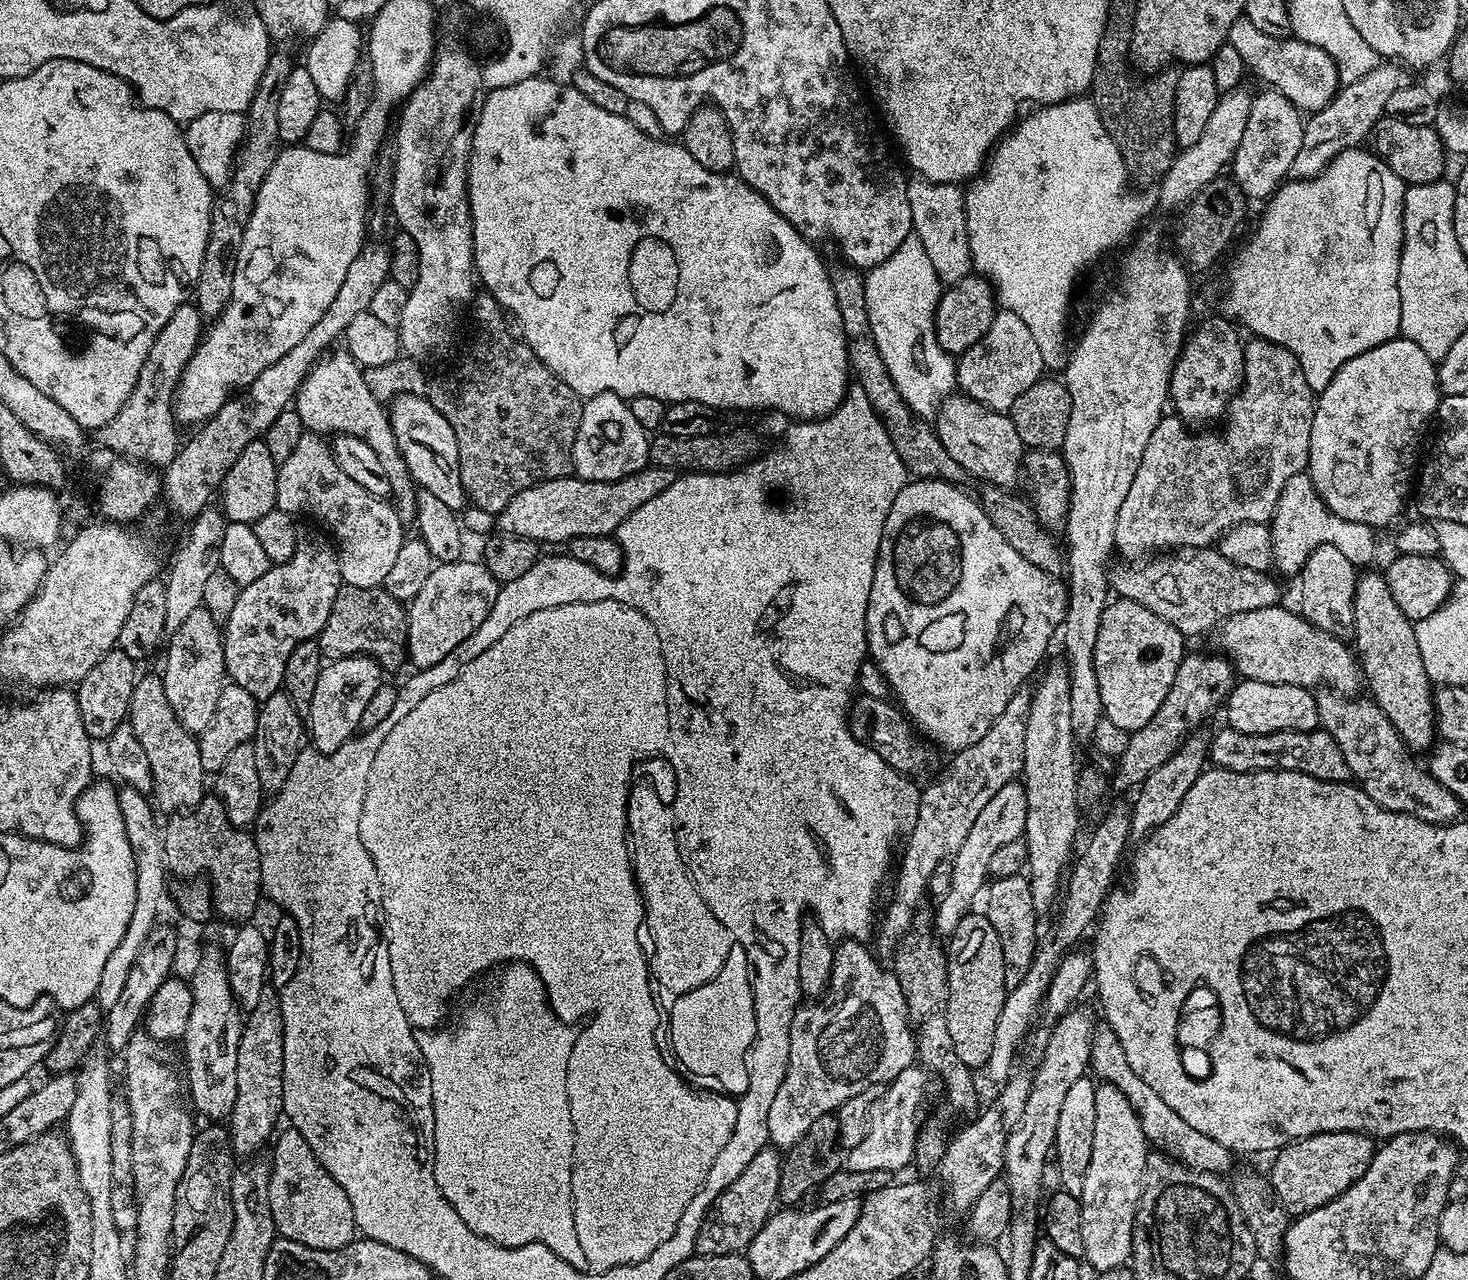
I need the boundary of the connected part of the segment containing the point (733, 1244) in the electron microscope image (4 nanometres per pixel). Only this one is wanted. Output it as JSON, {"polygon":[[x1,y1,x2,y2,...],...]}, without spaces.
{"polygon":[[775,1147,758,1150,750,1166,738,1174,738,1179,720,1195,718,1203,708,1218,702,1222,696,1239,697,1256,735,1256,747,1249,748,1243,758,1234,758,1230,767,1222,777,1207,779,1194,779,1176,782,1156]]}

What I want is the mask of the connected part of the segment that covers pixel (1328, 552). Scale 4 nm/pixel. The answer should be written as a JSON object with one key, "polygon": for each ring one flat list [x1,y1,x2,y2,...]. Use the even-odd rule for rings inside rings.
{"polygon":[[1321,544,1313,550,1310,558,1300,571,1300,607,1305,620,1308,620,1318,630,1328,632,1332,636,1348,638,1356,631,1354,622,1354,598,1356,597,1356,582,1358,568,1338,550,1336,544]]}

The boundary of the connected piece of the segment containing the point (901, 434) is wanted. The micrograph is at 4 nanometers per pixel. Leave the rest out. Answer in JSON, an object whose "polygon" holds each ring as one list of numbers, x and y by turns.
{"polygon":[[851,266,835,268,831,271,834,296,838,302,838,310,842,314,844,339,848,341,848,363,851,371,860,381,859,388,866,390,866,398,870,398,876,413,884,423,886,431,894,442,894,450,898,450,898,458,908,467,913,477,922,480,946,480,949,484,959,485,960,479,965,479,966,473,950,454,946,454,946,446,936,436,936,429,927,419,916,415,908,407,908,401,902,398,896,383,890,378,888,367,884,361,884,354,878,350,874,342,874,334,870,330,870,314,866,310,868,303,868,289,861,269]]}

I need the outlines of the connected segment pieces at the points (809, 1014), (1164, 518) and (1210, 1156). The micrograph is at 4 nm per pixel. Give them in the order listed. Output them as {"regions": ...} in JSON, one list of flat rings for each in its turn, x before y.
{"regions":[[[851,938,835,945,828,988,815,1002,804,1002,793,1011,790,1022,790,1058,786,1078,778,1086,778,1094,770,1106,770,1118,766,1118,768,1139,777,1149,787,1150,807,1137,811,1128,824,1115,835,1113,854,1094,862,1094,875,1084,885,1086,902,1074,902,1070,917,1063,916,1037,908,1022,908,1007,904,991,891,971,879,964,867,943]],[[1249,339,1244,345,1244,375,1242,383,1236,395,1228,401,1228,411,1226,419,1223,421,1223,424,1225,423,1224,429,1221,432,1204,432,1201,436,1195,436,1194,433,1187,432,1187,430,1192,430,1186,427,1185,421,1181,420,1179,416,1165,414,1158,422,1154,434,1150,434,1150,442,1146,442,1146,450,1142,450,1142,462,1138,466,1138,474,1134,474,1130,494,1126,494,1126,502,1122,502,1122,510,1118,510,1118,518,1114,526,1115,549,1118,552,1120,550,1126,557,1136,560,1147,557,1157,550,1207,548,1215,545,1229,528,1234,528,1237,524,1268,524,1272,519,1276,503,1280,497,1280,485,1290,482,1290,478,1294,478,1294,474,1305,471,1308,467,1310,430,1312,429,1315,409,1316,396,1313,393,1310,382,1306,382,1306,374,1302,374,1302,366,1294,353,1270,340]],[[1097,1023,1092,1029,1092,1049,1088,1062,1091,1075,1097,1081,1111,1084,1128,1099,1130,1106,1138,1114,1142,1134,1153,1149,1164,1151,1173,1159,1196,1171,1227,1173,1227,1168,1234,1160,1233,1153,1218,1142,1214,1142,1214,1138,1206,1138,1206,1134,1198,1134,1194,1126,1182,1122,1182,1118,1178,1118,1178,1114,1174,1114,1174,1110,1170,1110,1170,1106,1166,1106,1166,1102,1162,1102,1162,1098,1158,1098,1158,1094,1154,1094,1154,1090,1150,1090,1150,1086,1146,1086,1146,1082,1142,1082,1142,1078,1134,1074,1134,1070,1130,1070,1130,1062,1126,1062,1126,1054,1114,1030,1108,1027,1107,1023]]]}

